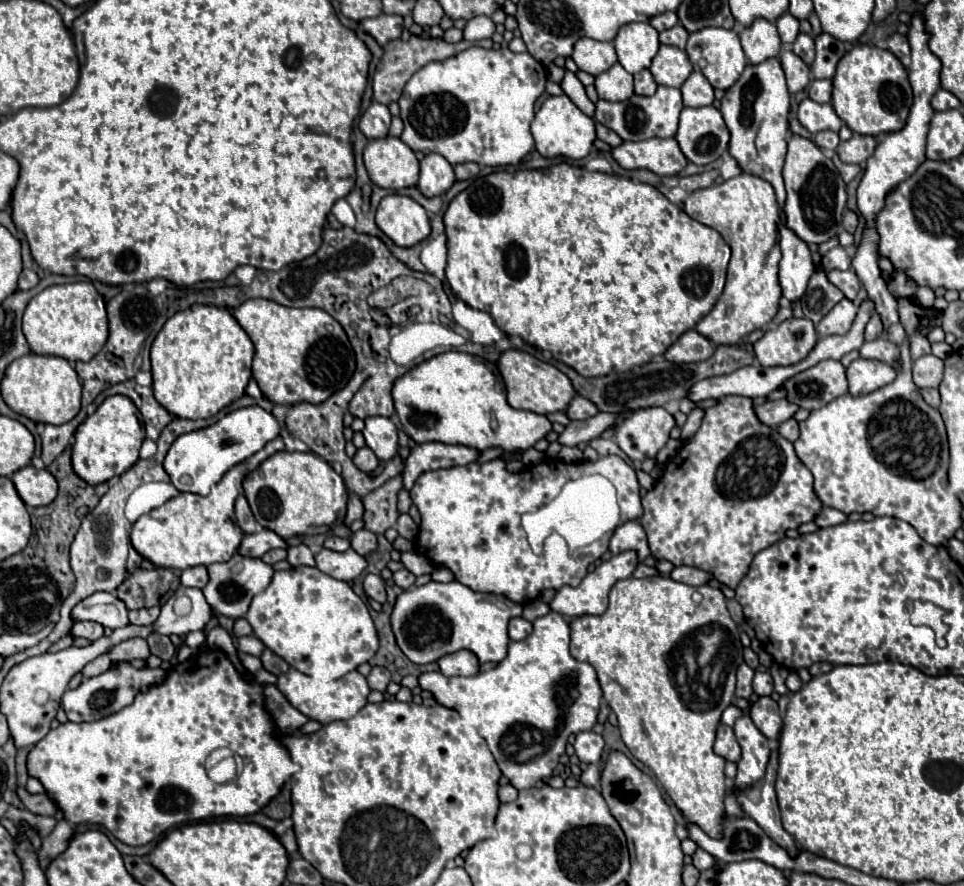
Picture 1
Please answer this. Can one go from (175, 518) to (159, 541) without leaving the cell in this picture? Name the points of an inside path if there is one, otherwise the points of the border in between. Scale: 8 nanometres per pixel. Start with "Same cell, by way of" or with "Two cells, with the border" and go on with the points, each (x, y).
Same cell, by way of (165, 529)

